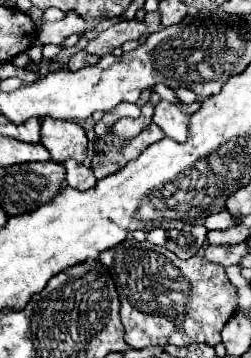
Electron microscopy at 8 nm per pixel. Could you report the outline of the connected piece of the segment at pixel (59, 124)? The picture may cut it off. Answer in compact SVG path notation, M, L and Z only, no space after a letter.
M43 118L41 144L51 152L51 158L55 162L65 162L67 158L73 158L77 162L85 160L87 136L77 122Z

